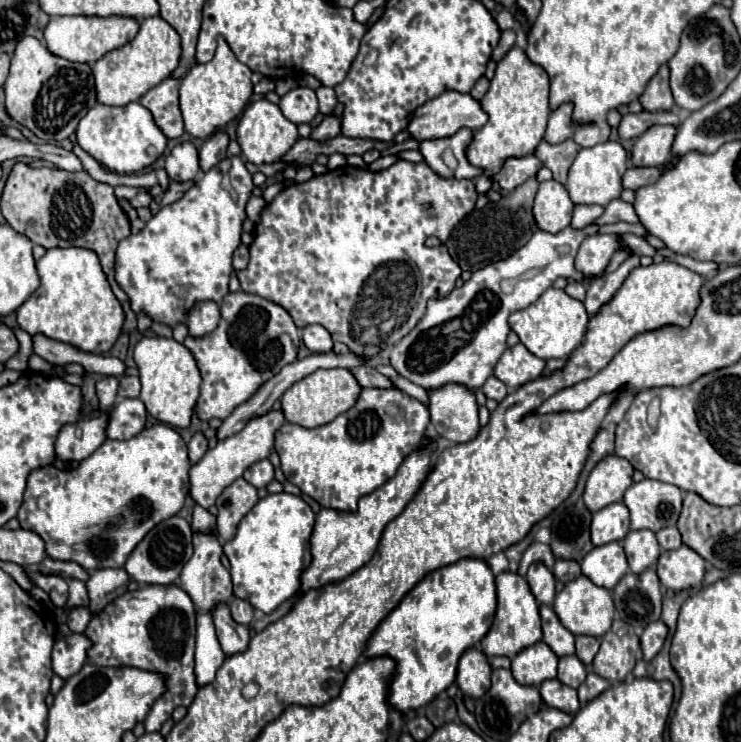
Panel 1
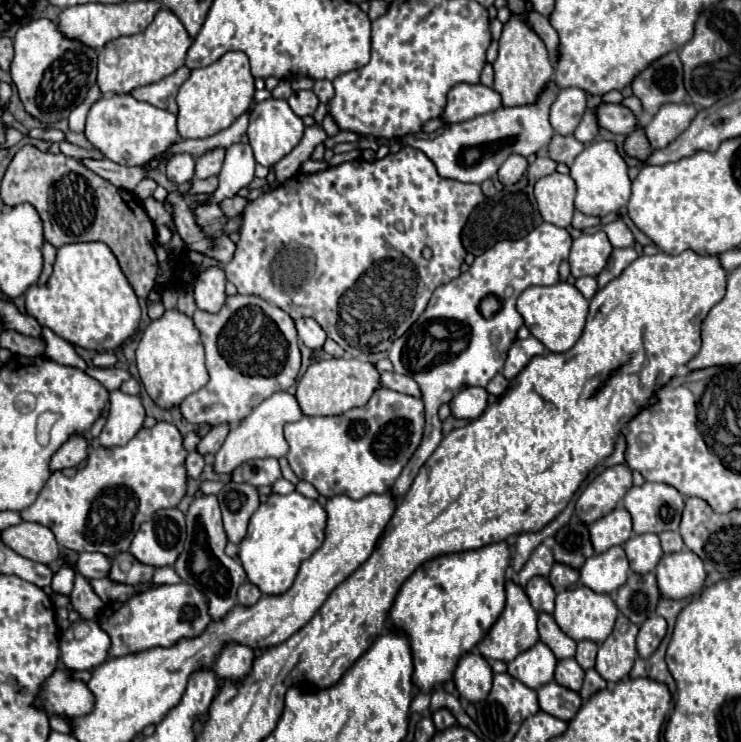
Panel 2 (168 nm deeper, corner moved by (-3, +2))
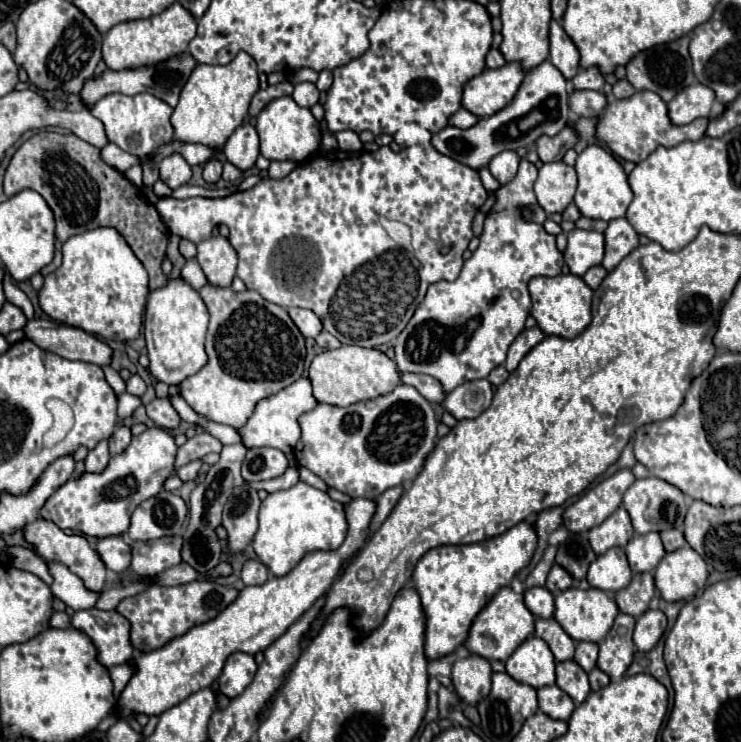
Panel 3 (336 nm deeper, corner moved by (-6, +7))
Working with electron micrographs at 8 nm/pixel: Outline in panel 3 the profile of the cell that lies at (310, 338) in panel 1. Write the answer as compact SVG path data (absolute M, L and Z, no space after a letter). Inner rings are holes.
M293 307L287 311L289 317L293 319L293 323L299 327L299 331L305 335L305 337L317 337L319 331L323 329L319 317L309 311L309 309L301 309L301 307Z

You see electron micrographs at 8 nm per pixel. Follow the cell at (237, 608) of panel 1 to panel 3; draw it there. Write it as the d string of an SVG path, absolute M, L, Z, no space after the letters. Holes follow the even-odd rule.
M257 559L245 561L243 571L241 571L241 581L243 581L245 585L263 585L267 579L269 579L269 569L267 569L267 565L263 565L263 563L257 561Z

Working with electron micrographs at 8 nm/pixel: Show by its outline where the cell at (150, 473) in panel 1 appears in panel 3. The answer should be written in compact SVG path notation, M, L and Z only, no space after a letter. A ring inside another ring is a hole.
M161 427L145 429L141 435L133 437L125 453L111 457L103 473L87 473L81 475L81 479L75 479L73 475L47 499L45 507L41 509L41 517L53 521L61 529L73 529L75 533L83 533L87 537L121 535L127 531L131 509L135 509L139 501L159 493L165 477L175 473L175 453L177 445L169 431Z

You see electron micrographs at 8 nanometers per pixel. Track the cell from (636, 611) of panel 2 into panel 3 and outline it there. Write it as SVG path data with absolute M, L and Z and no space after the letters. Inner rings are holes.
M637 573L637 575L633 575L633 581L629 583L629 587L621 589L615 595L615 601L617 601L617 607L621 613L639 617L649 609L649 601L653 595L655 595L653 575Z

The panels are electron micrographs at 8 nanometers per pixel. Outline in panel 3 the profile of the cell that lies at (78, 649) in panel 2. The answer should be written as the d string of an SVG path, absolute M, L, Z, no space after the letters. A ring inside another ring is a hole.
M80 610L71 617L71 625L93 639L99 649L99 663L105 667L121 665L133 659L129 639L131 623L119 611Z

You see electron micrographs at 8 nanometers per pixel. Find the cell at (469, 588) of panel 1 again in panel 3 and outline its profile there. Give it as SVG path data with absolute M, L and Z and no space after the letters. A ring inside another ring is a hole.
M521 521L503 535L471 545L441 545L429 549L419 559L413 571L413 585L421 595L427 615L425 653L429 659L449 655L463 643L471 617L475 617L475 613L479 613L501 587L511 585L513 577L529 565L535 547L537 533L533 523Z

